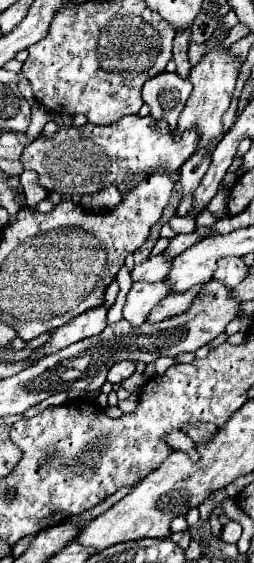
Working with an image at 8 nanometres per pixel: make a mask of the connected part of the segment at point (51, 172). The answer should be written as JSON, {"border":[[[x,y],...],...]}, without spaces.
{"border":[[[123,116],[111,126],[63,126],[53,138],[39,136],[23,148],[21,164],[25,170],[37,172],[39,186],[49,192],[93,194],[111,184],[121,186],[133,174],[177,172],[195,154],[195,140],[199,140],[199,132],[183,132],[183,136],[177,136],[177,130],[171,130],[165,120]]]}

